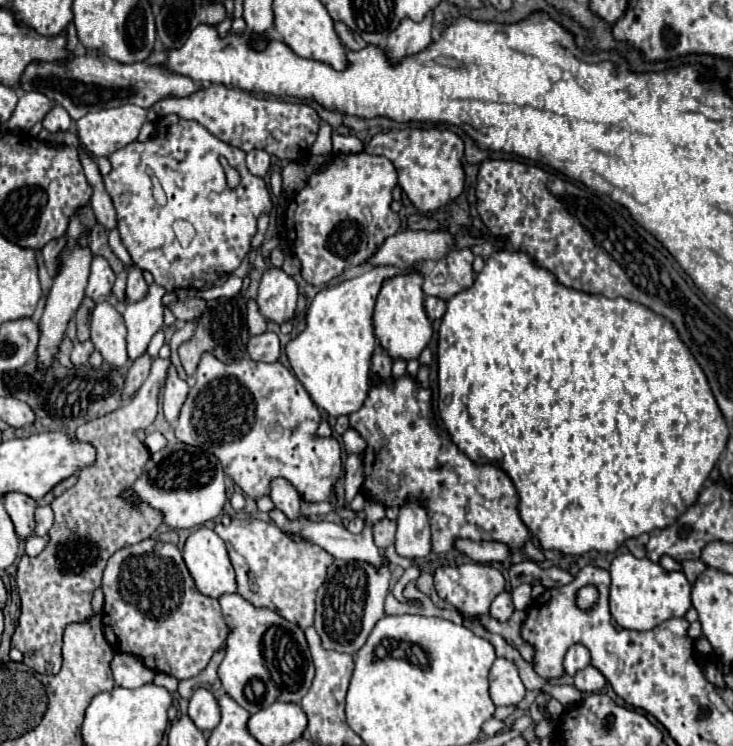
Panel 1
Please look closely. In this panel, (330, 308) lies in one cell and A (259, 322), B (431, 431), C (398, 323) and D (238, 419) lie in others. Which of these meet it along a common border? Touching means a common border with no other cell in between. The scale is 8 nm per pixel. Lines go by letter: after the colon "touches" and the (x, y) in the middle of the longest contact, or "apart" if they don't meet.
A: apart
B: touches (365, 396)
C: touches (376, 299)
D: touches (304, 388)

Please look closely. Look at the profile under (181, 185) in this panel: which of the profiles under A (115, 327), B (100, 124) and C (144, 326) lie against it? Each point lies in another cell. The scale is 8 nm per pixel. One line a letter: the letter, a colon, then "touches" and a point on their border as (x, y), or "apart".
A: apart
B: touches (123, 146)
C: touches (160, 286)

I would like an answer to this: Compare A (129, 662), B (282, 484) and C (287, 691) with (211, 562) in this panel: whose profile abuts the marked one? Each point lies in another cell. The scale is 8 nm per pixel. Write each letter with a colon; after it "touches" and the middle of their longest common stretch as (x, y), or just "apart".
A: apart
B: apart
C: touches (225, 593)

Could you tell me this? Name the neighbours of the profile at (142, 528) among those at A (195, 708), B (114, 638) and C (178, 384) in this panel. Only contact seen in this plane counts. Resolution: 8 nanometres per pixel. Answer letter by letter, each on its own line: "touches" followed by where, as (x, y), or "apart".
A: apart
B: touches (116, 551)
C: touches (162, 386)

